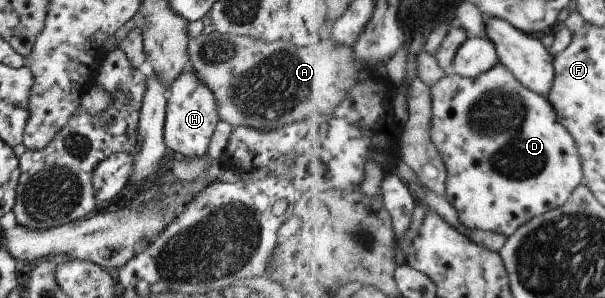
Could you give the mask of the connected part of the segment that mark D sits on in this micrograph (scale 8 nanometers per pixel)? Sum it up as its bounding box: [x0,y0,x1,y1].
[432,61,586,237]

